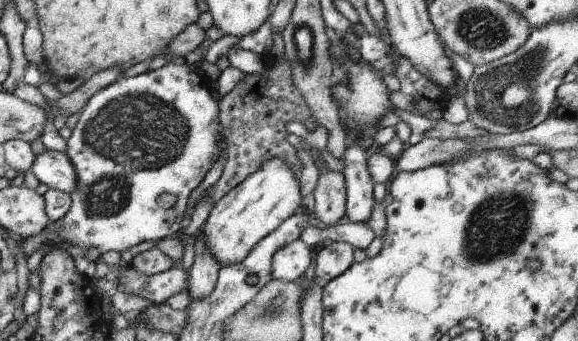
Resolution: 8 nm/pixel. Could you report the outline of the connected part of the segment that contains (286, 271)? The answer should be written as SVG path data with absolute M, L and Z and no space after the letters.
M301 238L279 248L271 258L272 276L292 282L304 276L312 264L312 248Z

